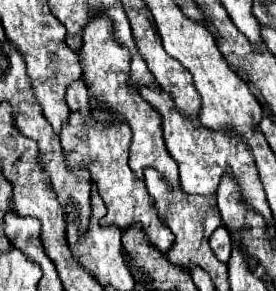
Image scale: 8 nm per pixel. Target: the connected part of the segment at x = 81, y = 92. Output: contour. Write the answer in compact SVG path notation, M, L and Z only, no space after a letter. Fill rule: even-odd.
M80 79L68 85L66 103L70 105L72 111L80 111L82 115L88 113L88 107L90 107L90 103L88 103L88 89L86 89L86 85Z

